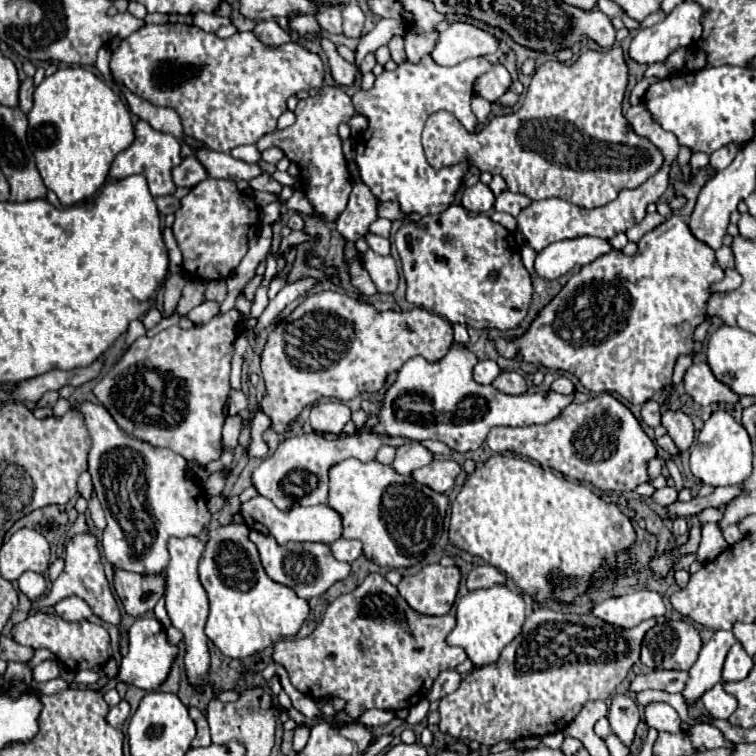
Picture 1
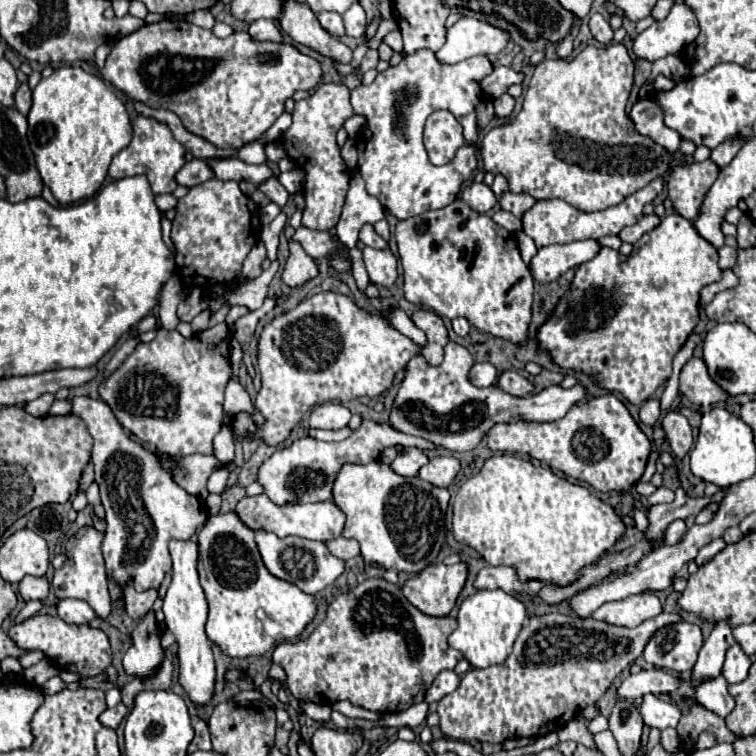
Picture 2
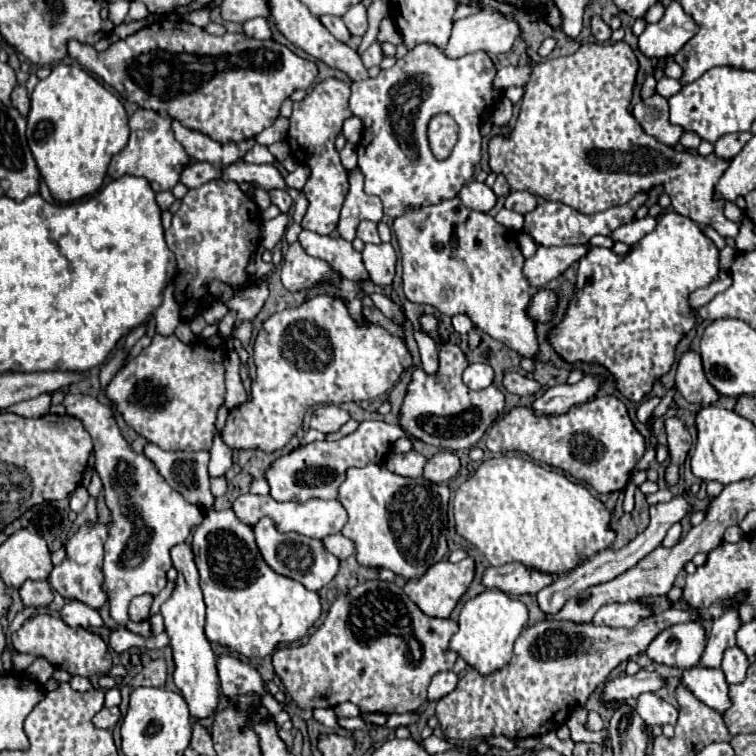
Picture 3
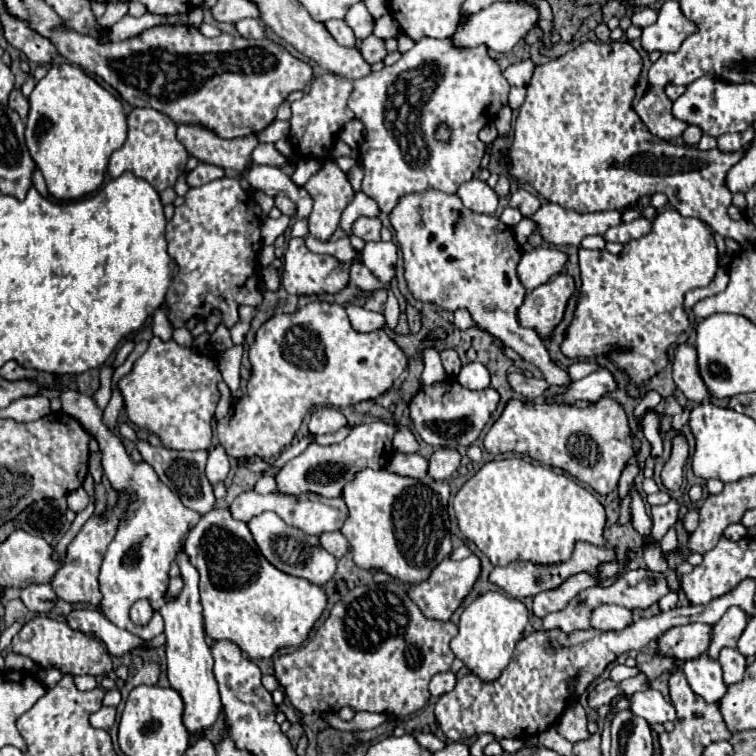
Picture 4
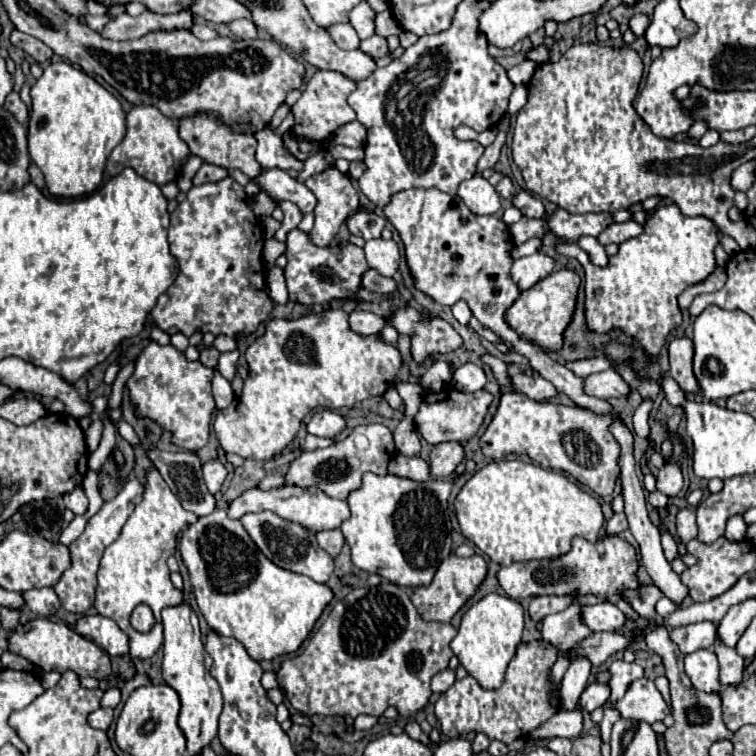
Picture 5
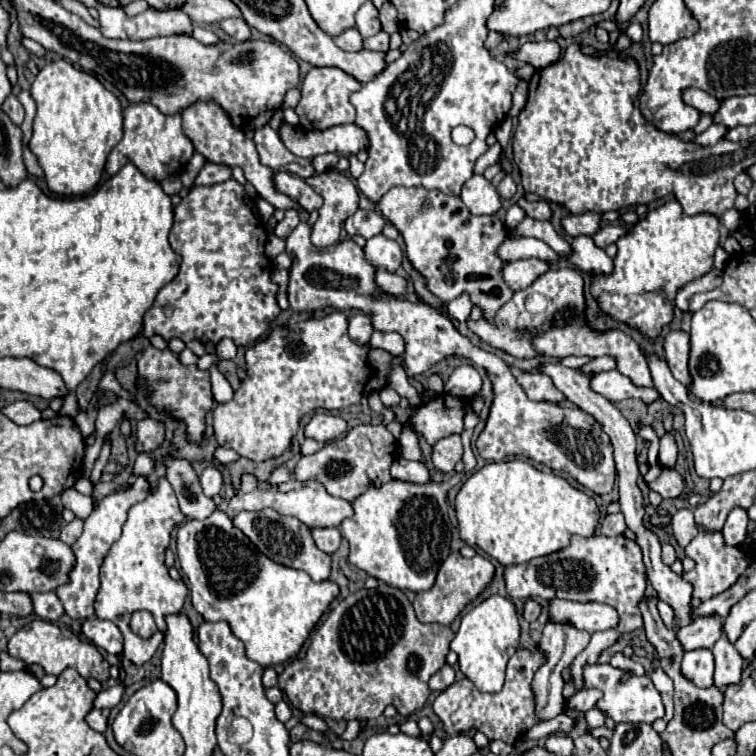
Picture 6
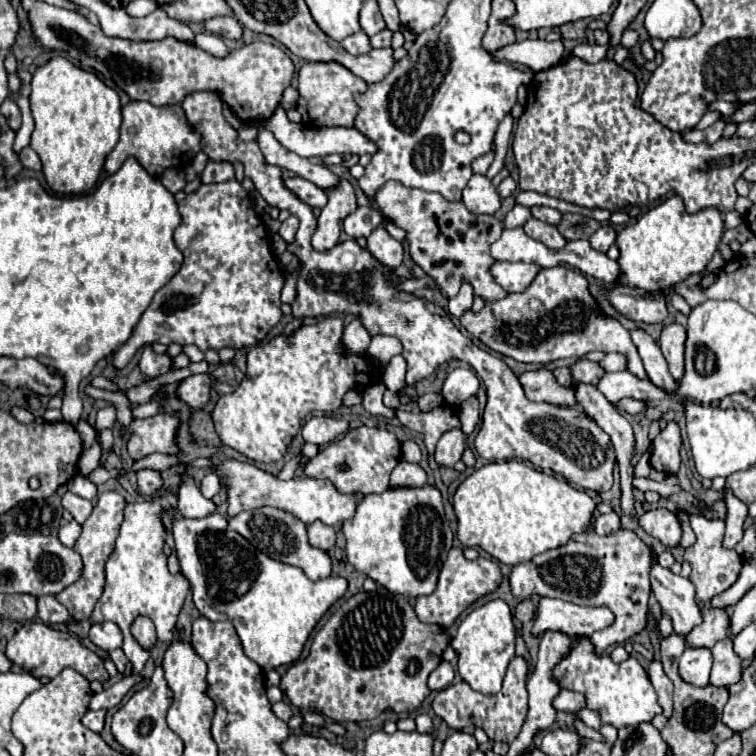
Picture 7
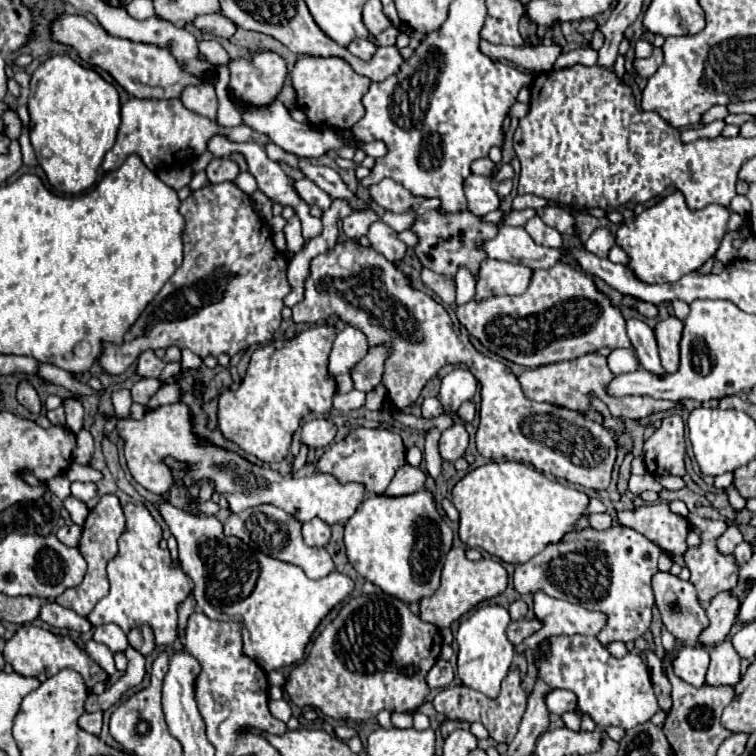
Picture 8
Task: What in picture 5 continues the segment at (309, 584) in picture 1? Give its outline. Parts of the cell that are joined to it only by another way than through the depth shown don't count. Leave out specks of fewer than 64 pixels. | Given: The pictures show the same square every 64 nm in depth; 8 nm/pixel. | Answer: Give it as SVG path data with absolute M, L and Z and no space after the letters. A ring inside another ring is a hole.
M264 510L258 514L244 514L240 518L240 522L246 528L246 532L250 534L250 538L254 540L254 544L262 550L262 554L266 558L270 558L276 566L298 572L298 574L306 574L314 582L322 582L322 584L328 582L330 574L334 572L334 560L332 560L332 556L328 556L328 552L324 552L316 544L316 536L312 530L308 530L296 522L284 520L270 510Z

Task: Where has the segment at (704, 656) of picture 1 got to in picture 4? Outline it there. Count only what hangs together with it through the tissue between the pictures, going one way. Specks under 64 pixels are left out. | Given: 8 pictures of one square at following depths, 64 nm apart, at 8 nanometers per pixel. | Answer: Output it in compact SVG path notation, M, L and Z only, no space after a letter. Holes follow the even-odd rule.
M730 608L720 618L720 622L716 622L712 628L712 644L708 648L708 656L718 658L722 648L726 648L726 646L736 648L736 642L742 636L750 618L752 616L748 616L742 608Z

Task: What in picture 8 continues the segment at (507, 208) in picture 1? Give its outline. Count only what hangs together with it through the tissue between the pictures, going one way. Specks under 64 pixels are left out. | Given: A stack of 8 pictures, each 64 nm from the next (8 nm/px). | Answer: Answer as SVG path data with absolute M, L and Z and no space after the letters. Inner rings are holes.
M544 206L538 210L538 216L544 220L544 224L556 228L560 234L570 234L570 236L578 234L574 216L562 206Z

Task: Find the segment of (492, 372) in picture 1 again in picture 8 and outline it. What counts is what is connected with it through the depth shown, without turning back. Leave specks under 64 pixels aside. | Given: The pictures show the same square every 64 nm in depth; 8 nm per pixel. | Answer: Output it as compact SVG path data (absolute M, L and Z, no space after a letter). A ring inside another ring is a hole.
M456 368L450 374L446 374L442 378L440 394L438 394L444 406L444 412L456 414L458 408L476 394L476 388L478 388L478 382L468 368Z

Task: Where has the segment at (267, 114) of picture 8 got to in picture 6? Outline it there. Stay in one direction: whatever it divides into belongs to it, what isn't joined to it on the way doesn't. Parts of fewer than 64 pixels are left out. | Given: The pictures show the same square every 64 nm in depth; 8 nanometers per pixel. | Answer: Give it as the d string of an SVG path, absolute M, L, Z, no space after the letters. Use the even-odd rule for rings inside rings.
M282 122L278 134L284 146L300 158L316 158L326 152L358 154L360 150L368 148L368 136L356 124L344 124L328 128L324 132L304 132L302 128Z

